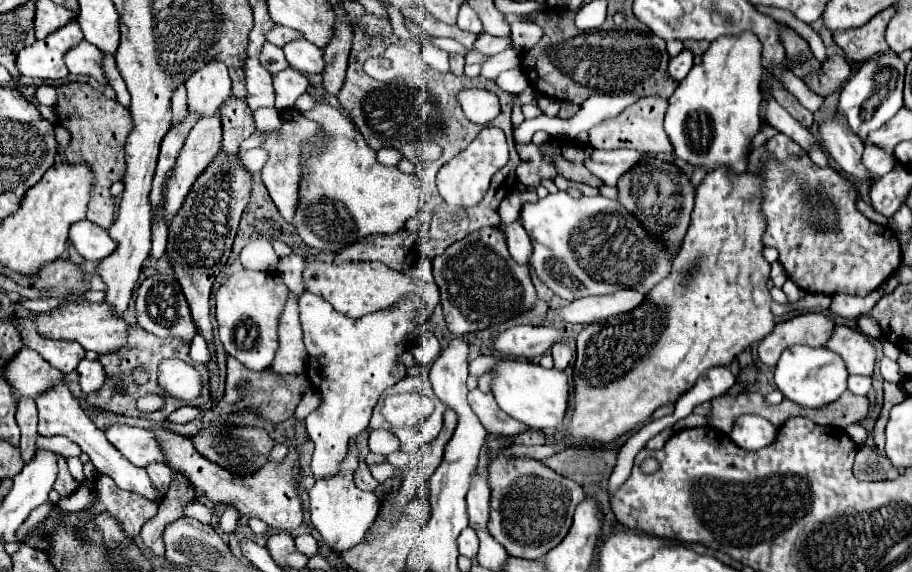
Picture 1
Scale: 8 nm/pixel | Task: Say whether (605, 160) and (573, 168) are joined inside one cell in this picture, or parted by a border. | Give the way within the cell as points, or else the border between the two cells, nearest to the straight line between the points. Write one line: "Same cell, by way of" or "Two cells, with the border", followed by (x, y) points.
Two cells, with the border (593, 149), (592, 153), (588, 156), (588, 159), (584, 162), (584, 166), (591, 173), (593, 173), (593, 175), (599, 177), (599, 179), (604, 184)

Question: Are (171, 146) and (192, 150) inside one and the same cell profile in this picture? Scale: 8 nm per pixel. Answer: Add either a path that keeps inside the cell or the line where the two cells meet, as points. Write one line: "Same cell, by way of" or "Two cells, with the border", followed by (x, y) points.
Two cells, with the border (166, 186), (171, 169), (174, 169), (175, 161), (178, 161), (179, 153), (183, 148), (184, 142), (187, 140), (187, 135), (191, 132), (198, 118)

